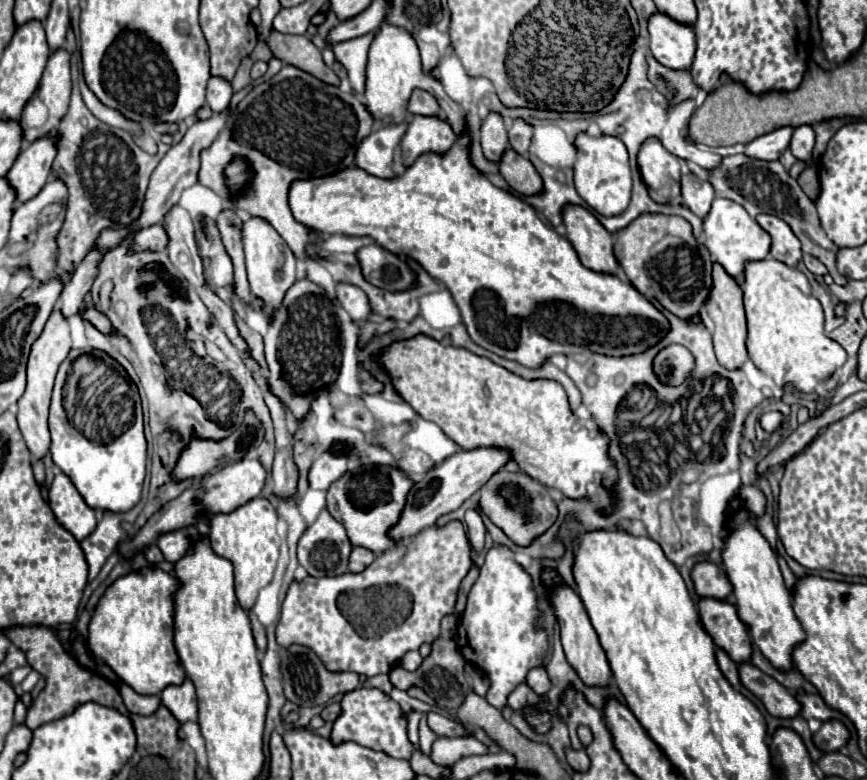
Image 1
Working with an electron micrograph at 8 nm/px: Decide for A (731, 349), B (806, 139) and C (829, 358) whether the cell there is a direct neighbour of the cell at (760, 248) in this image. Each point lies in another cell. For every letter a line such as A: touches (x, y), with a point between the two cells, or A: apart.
A: touches (726, 271)
B: apart
C: touches (750, 262)

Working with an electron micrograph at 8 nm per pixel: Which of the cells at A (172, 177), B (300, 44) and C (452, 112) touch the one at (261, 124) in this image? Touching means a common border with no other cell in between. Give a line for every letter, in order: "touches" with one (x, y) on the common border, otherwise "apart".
A: touches (208, 147)
B: touches (307, 73)
C: touches (368, 109)

